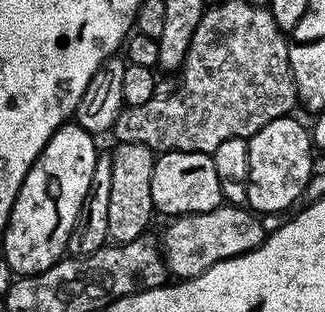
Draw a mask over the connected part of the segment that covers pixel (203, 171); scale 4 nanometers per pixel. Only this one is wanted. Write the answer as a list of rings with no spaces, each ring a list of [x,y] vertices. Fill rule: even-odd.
[[[165,152],[155,157],[155,165],[153,166],[153,206],[155,212],[161,214],[164,212],[167,218],[174,218],[177,216],[188,216],[189,214],[201,214],[202,212],[208,212],[214,208],[220,207],[225,200],[225,184],[224,181],[219,179],[217,174],[217,166],[213,166],[213,158],[209,152]]]

